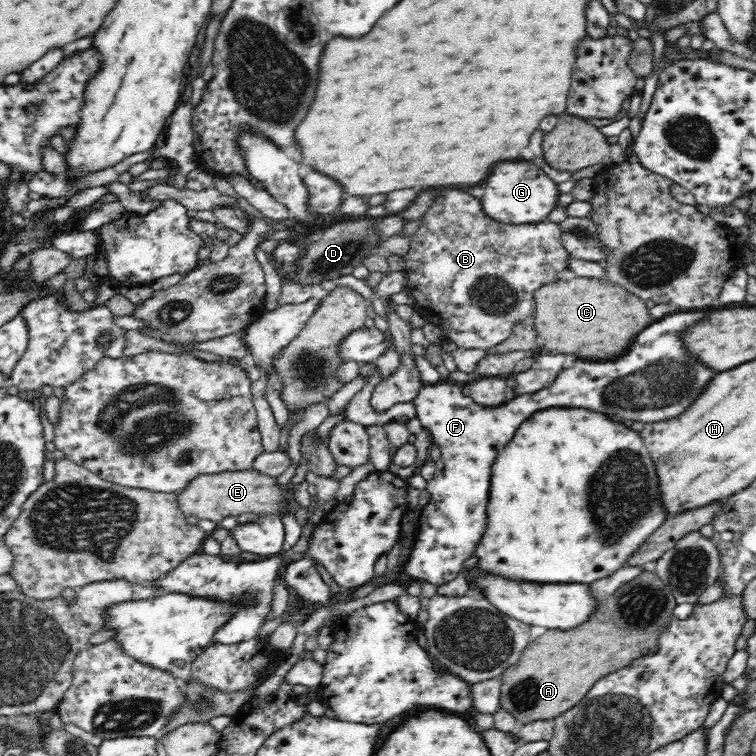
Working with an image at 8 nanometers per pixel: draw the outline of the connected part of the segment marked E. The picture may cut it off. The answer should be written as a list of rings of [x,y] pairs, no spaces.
[[[243,471],[201,474],[192,478],[179,493],[175,493],[177,509],[186,517],[194,516],[198,520],[212,520],[220,524],[228,516],[240,516],[249,512],[256,514],[276,513],[281,515],[286,509],[286,491],[274,485],[275,479],[259,472]]]

